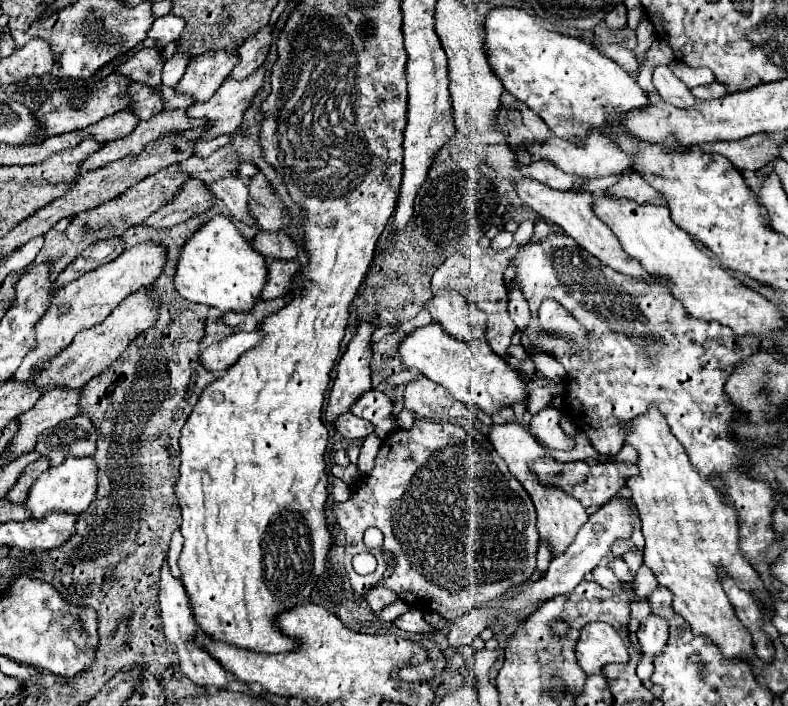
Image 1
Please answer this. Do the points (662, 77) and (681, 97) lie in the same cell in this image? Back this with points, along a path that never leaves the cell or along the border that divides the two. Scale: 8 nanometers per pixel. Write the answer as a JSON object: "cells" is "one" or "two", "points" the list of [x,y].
{"cells":"one","points":[[669,90]]}

